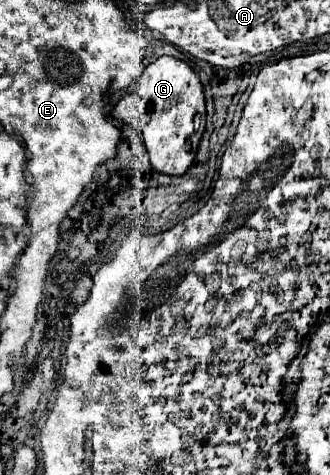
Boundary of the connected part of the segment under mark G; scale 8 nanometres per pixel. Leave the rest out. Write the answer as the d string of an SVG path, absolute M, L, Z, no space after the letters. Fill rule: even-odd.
M158 57L138 79L136 89L140 101L140 133L144 137L150 163L156 171L168 175L184 175L196 157L200 137L204 133L204 87L196 71L176 57Z

